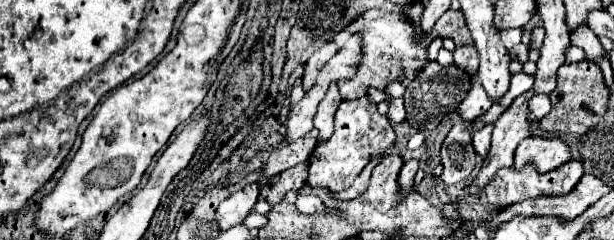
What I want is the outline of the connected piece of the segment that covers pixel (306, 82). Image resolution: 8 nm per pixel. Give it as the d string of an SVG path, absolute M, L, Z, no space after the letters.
M327 42L323 44L305 64L305 72L303 72L303 88L309 90L309 86L315 82L315 76L319 72L319 68L337 52L337 46L333 42Z

